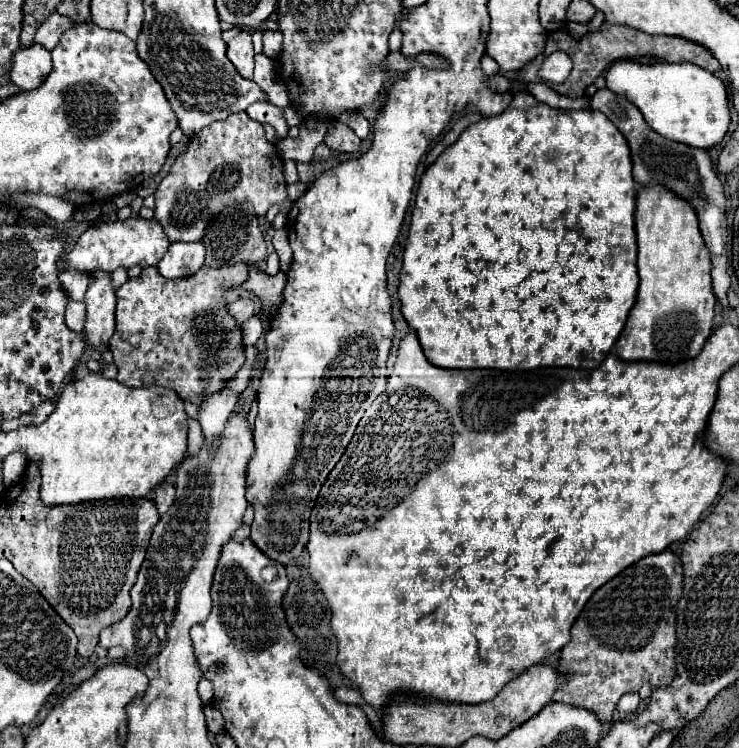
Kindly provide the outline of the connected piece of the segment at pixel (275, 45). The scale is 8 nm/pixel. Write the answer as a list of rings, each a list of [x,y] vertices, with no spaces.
[[[263,31],[263,53],[275,59],[283,49],[283,35],[279,31]]]

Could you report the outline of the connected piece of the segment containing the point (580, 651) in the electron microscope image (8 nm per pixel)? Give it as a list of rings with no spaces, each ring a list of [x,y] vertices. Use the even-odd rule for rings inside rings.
[[[669,549],[657,555],[643,557],[633,563],[601,589],[593,593],[593,597],[583,607],[581,615],[571,627],[571,641],[561,649],[561,659],[557,663],[557,671],[561,671],[567,681],[557,687],[553,701],[561,701],[565,705],[581,707],[599,717],[601,723],[613,721],[613,711],[621,695],[637,693],[643,683],[649,683],[653,689],[669,685],[677,673],[675,667],[675,619],[677,619],[677,603],[683,595],[683,565],[677,555]]]

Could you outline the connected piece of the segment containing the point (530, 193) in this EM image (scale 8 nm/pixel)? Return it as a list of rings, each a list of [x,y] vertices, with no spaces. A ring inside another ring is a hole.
[[[515,95],[515,99],[511,101],[511,105],[495,115],[495,117],[483,117],[479,123],[469,125],[459,139],[449,145],[439,157],[437,161],[421,175],[419,181],[419,189],[417,189],[417,199],[415,199],[415,209],[411,215],[411,229],[409,229],[409,237],[405,243],[405,253],[403,253],[403,269],[399,273],[399,299],[401,299],[401,313],[405,317],[405,321],[409,323],[409,327],[417,333],[417,339],[423,347],[423,353],[427,357],[429,363],[443,367],[443,369],[537,369],[537,367],[599,367],[603,363],[603,359],[611,353],[619,333],[625,327],[625,319],[629,315],[629,309],[635,303],[637,297],[637,287],[639,287],[639,275],[637,275],[637,239],[635,239],[635,179],[631,175],[631,155],[629,155],[629,147],[625,143],[625,137],[621,135],[621,131],[617,131],[617,127],[613,127],[613,123],[609,123],[609,119],[605,119],[605,115],[601,111],[593,111],[593,109],[581,109],[581,111],[561,111],[561,109],[553,109],[545,103],[539,103],[533,95]],[[579,353],[587,353],[589,359],[579,363]]]

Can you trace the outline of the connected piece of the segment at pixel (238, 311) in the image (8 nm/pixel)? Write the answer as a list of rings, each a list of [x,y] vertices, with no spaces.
[[[241,297],[235,303],[231,303],[231,307],[229,307],[229,311],[237,319],[237,323],[243,323],[249,317],[253,317],[255,315],[255,309],[257,309],[257,305],[255,305],[255,301],[251,297]]]

